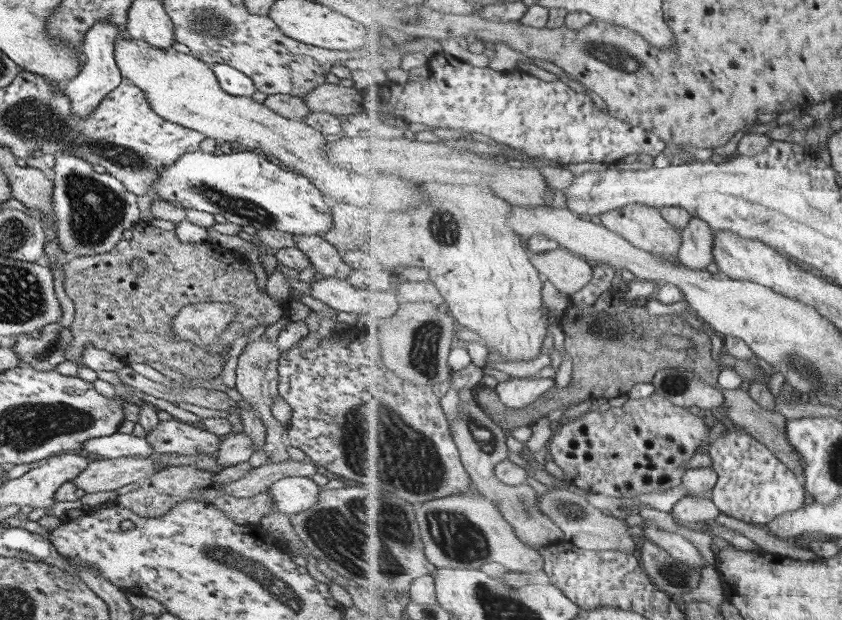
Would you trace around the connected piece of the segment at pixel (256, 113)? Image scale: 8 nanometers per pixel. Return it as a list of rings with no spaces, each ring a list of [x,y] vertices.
[[[129,37],[125,40],[114,39],[113,58],[119,69],[121,82],[129,82],[139,87],[139,90],[142,90],[145,95],[150,109],[155,114],[179,126],[196,130],[199,134],[203,134],[204,138],[213,138],[218,143],[227,141],[236,148],[249,150],[260,148],[264,153],[270,154],[277,159],[280,166],[295,170],[295,172],[306,176],[320,190],[323,197],[324,194],[329,194],[333,198],[340,198],[347,215],[360,223],[361,220],[366,220],[366,218],[357,212],[355,204],[357,206],[381,206],[385,210],[411,210],[411,208],[417,208],[423,202],[421,190],[424,189],[421,189],[419,181],[409,182],[409,180],[401,180],[399,178],[399,182],[397,182],[397,176],[381,176],[379,180],[377,178],[363,180],[363,178],[359,178],[355,174],[355,171],[333,166],[326,160],[326,154],[324,154],[329,138],[317,132],[317,130],[311,128],[299,118],[286,119],[275,114],[275,112],[265,108],[261,103],[253,101],[251,97],[231,96],[223,92],[217,84],[210,65],[195,58],[193,55],[174,51],[172,47],[159,49],[144,40]]]

